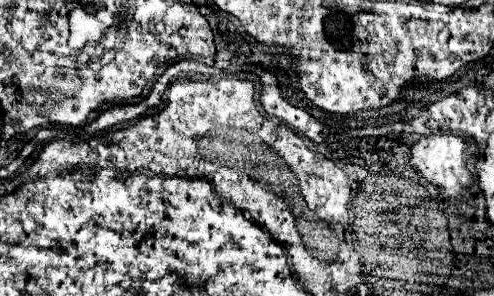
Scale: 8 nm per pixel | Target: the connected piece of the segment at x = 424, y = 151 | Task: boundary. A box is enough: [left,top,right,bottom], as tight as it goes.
[410,136,474,198]

